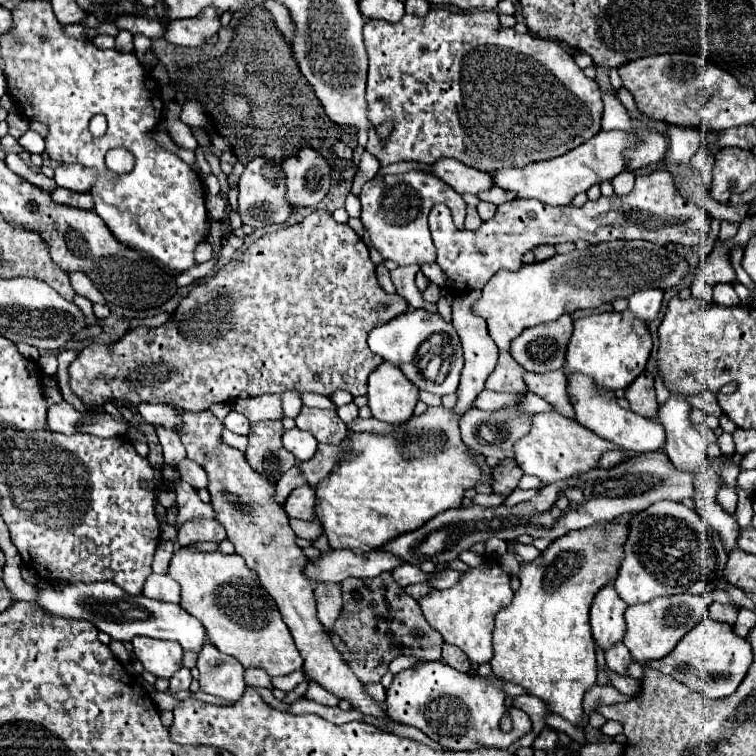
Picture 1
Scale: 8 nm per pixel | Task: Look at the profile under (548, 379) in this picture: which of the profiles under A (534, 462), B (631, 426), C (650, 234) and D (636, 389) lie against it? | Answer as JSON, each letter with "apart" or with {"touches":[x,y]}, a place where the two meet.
{"A":{"touches":[564,415]},"B":{"touches":[570,399]},"C":"apart","D":"apart"}

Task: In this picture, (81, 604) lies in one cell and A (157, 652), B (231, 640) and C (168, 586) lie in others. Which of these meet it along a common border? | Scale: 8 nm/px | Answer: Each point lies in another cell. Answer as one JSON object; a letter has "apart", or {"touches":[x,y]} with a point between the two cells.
{"A":{"touches":[159,639]},"B":{"touches":[196,618]},"C":{"touches":[159,600]}}

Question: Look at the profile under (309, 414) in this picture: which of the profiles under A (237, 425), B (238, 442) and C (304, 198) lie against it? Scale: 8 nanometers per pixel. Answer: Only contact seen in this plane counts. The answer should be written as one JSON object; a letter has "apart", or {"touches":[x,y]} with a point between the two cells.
{"A":"apart","B":"apart","C":"apart"}

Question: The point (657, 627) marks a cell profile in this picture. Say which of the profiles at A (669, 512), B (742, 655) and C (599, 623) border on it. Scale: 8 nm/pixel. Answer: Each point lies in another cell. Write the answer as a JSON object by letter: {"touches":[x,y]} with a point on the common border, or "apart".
{"A":{"touches":[669,596]},"B":{"touches":[677,642]},"C":{"touches":[625,623]}}

